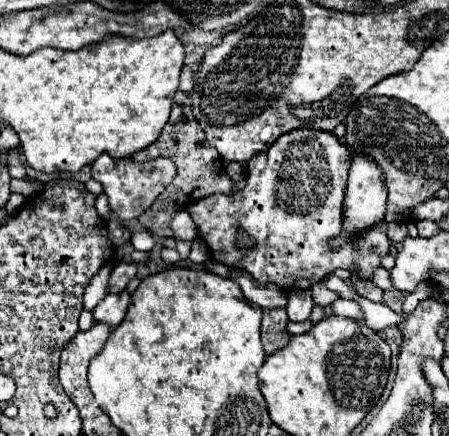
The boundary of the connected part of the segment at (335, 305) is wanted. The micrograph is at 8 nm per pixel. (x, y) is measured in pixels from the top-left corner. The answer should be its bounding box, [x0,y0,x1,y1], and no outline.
[331,299,361,321]

